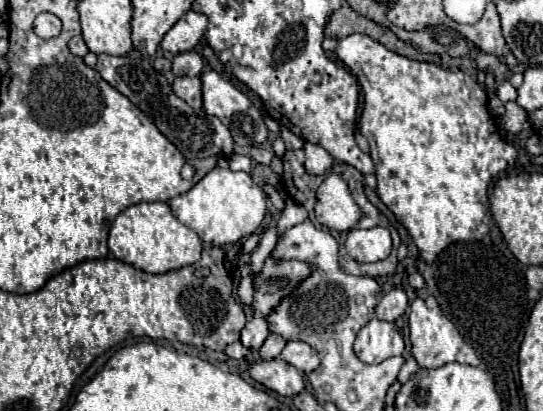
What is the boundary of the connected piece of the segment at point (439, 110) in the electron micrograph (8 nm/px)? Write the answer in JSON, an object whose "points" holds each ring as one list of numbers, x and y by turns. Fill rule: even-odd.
{"points":[[356,33,340,39,336,55,358,79,364,91,360,133,370,139,370,157,375,165,378,197,408,229,420,257,426,263,432,263,450,243,480,241,488,236,491,221,482,221,489,214,486,203,488,183,505,171,509,163,513,166,518,153,500,137,488,109,486,91,462,71,452,73,434,63,412,61,388,51,368,35]]}

